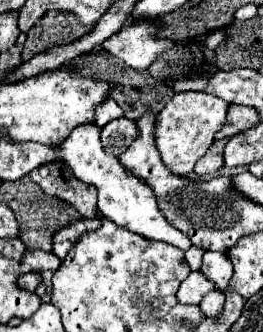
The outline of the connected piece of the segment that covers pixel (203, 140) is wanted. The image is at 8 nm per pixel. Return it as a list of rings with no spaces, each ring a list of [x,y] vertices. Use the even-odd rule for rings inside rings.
[[[176,93],[166,109],[160,111],[158,115],[158,125],[156,125],[156,145],[162,155],[164,165],[178,177],[186,177],[188,173],[194,171],[196,161],[206,155],[210,145],[214,143],[214,135],[226,125],[226,113],[228,113],[230,103],[220,101],[216,95],[208,93]]]

